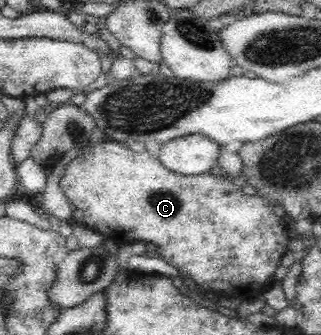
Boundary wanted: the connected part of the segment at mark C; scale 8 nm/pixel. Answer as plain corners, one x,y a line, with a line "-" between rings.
119,142
96,146
94,152
87,152
80,158
80,168
66,168
59,185
74,208
74,220
81,226
92,228
117,243
130,239
152,242
157,248
156,256
189,274
204,290
241,299
247,305
270,288
276,268
288,251
286,220
278,217
264,199
242,194
240,187
225,175
184,176
172,172
159,160
150,158
148,151
136,153

